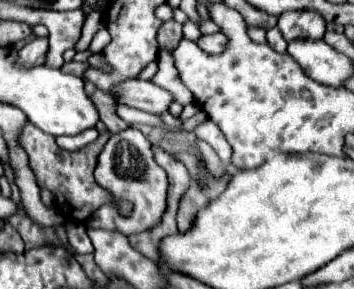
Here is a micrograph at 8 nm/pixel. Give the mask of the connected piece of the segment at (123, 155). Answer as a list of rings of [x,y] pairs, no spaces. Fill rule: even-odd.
[[[126,128],[118,134],[114,134],[104,150],[98,156],[98,166],[94,170],[94,180],[100,188],[108,190],[114,202],[104,204],[100,212],[92,216],[92,222],[88,220],[90,228],[104,228],[104,230],[118,230],[124,236],[130,236],[134,232],[144,232],[146,228],[154,228],[160,224],[162,214],[166,210],[166,190],[168,190],[168,178],[166,172],[156,164],[152,154],[152,144],[144,138],[144,134],[136,128]],[[128,200],[132,204],[132,214],[122,216],[118,212],[118,202]]]

